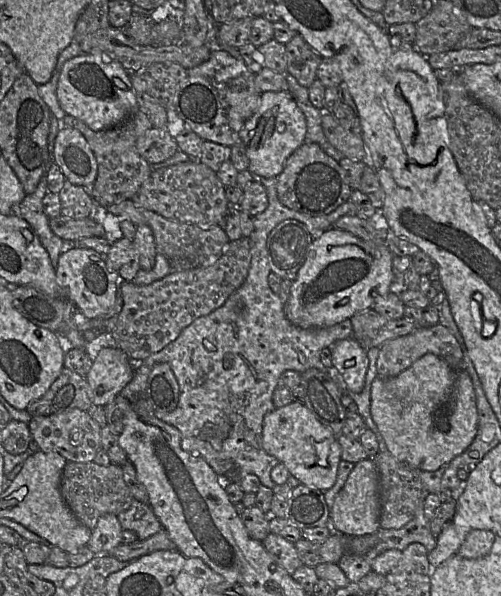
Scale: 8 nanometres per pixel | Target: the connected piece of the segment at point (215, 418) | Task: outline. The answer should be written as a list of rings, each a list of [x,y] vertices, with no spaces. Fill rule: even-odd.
[[[255,177],[265,188],[268,207],[254,216],[254,229],[248,237],[251,261],[247,277],[226,302],[210,314],[200,317],[184,328],[178,338],[161,351],[136,363],[131,382],[121,394],[132,404],[145,397],[148,376],[155,364],[170,365],[179,384],[180,395],[172,412],[154,410],[161,421],[176,427],[181,433],[181,447],[193,456],[201,456],[221,478],[237,466],[244,473],[255,474],[263,486],[272,489],[271,470],[280,463],[262,445],[263,421],[275,409],[273,393],[281,375],[287,370],[303,373],[310,368],[329,374],[339,389],[356,403],[358,413],[379,441],[380,451],[388,451],[371,416],[371,384],[378,376],[378,347],[366,349],[369,359],[365,386],[360,393],[347,389],[337,370],[325,367],[320,359],[323,349],[336,341],[353,337],[351,320],[324,328],[302,329],[292,324],[285,314],[285,301],[268,284],[271,273],[268,236],[282,221],[297,220],[311,232],[321,233],[332,227],[339,218],[352,214],[348,200],[328,215],[310,216],[284,206],[277,197],[276,178]]]

